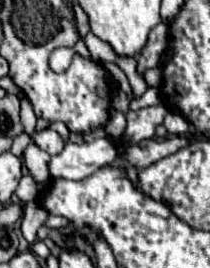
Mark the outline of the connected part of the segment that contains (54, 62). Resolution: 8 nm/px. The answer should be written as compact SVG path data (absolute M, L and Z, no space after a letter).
M79 39L75 47L58 48L51 53L49 58L49 65L51 69L56 73L64 72L69 67L71 60L76 53L83 55L85 59L91 59L91 53L87 51L87 47L83 45L83 41Z

